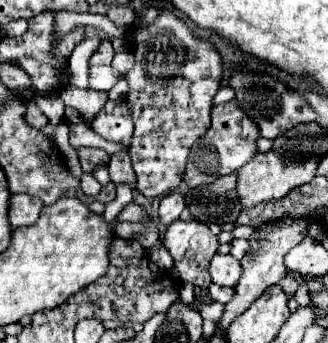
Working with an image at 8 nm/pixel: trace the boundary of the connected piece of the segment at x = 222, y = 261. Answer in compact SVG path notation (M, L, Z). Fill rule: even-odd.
M213 256L209 264L209 272L215 284L219 286L235 286L241 276L241 264L233 256Z

